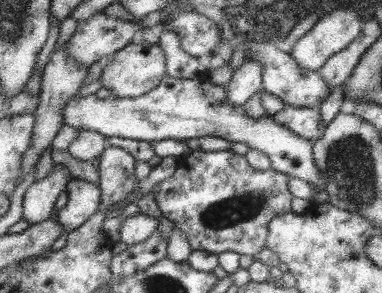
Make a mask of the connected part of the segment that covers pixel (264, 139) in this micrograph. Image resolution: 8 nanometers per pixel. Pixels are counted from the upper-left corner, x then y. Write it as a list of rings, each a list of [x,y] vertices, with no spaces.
[[[165,75],[156,88],[138,97],[115,98],[108,95],[104,99],[98,99],[95,94],[81,98],[71,96],[61,110],[61,117],[63,124],[67,126],[93,130],[104,137],[117,136],[149,142],[217,136],[228,142],[240,142],[249,149],[265,153],[270,168],[275,172],[315,185],[317,192],[325,190],[328,184],[324,174],[317,169],[313,142],[297,136],[291,129],[277,124],[267,115],[261,118],[249,117],[241,106],[229,104],[224,88],[225,86],[215,86],[208,81],[201,83],[197,78],[185,80]]]

